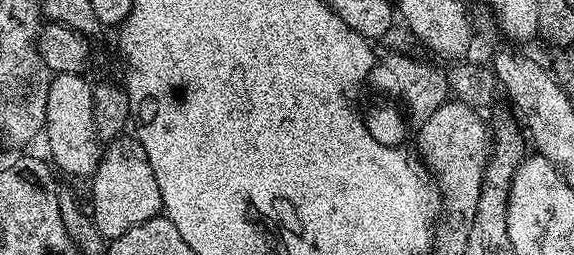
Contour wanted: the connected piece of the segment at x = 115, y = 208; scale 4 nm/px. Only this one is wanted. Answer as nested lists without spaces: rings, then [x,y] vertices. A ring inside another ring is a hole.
[[[128,134],[112,141],[109,149],[101,152],[91,183],[93,183],[93,224],[106,238],[122,236],[127,230],[147,222],[162,211],[159,182],[155,182],[155,170],[143,150],[140,139],[133,140]]]

